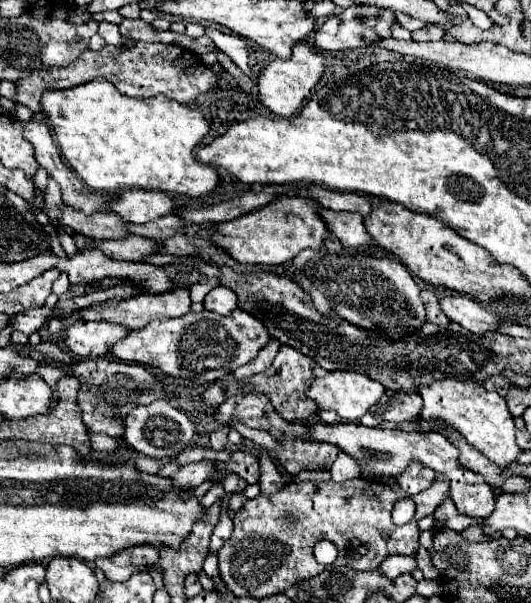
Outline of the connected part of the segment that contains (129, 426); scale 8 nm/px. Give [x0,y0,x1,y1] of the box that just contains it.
[125,401,195,459]

